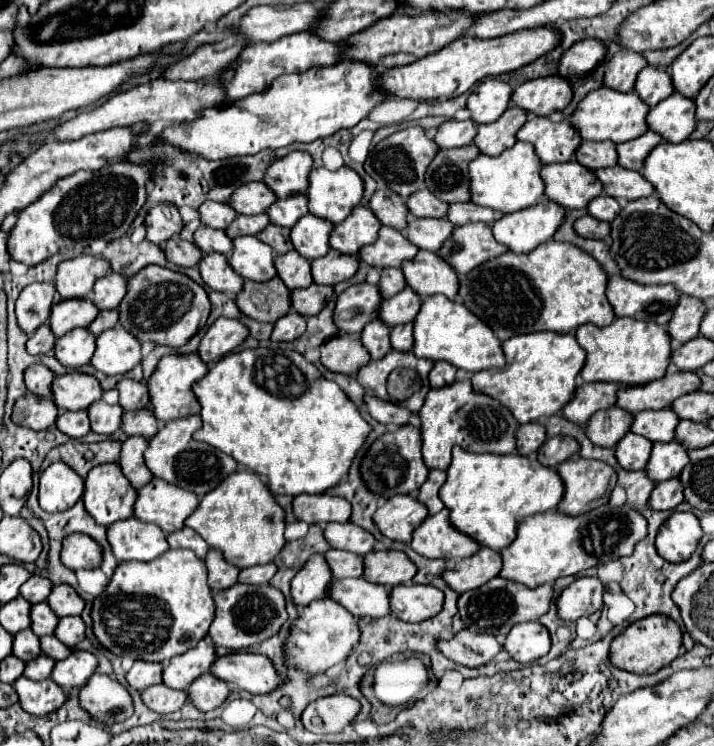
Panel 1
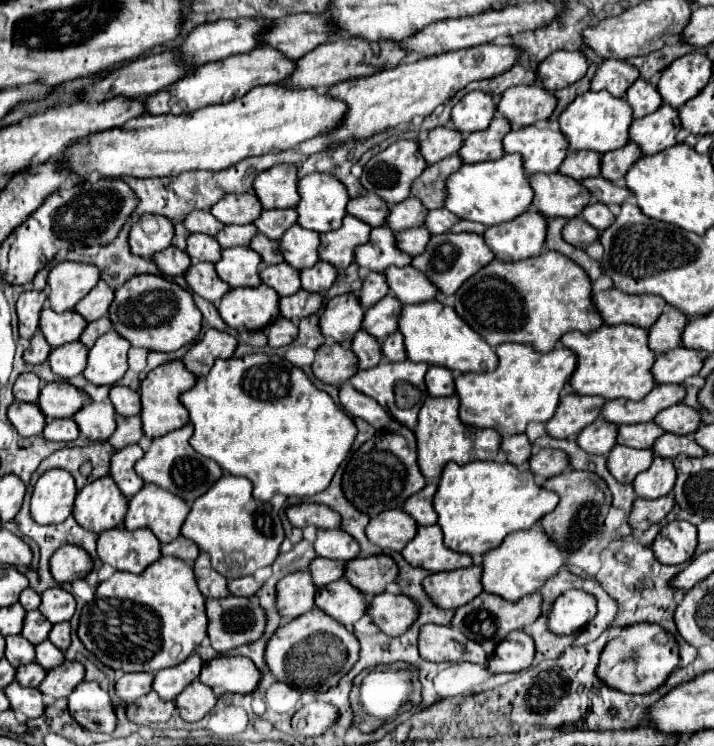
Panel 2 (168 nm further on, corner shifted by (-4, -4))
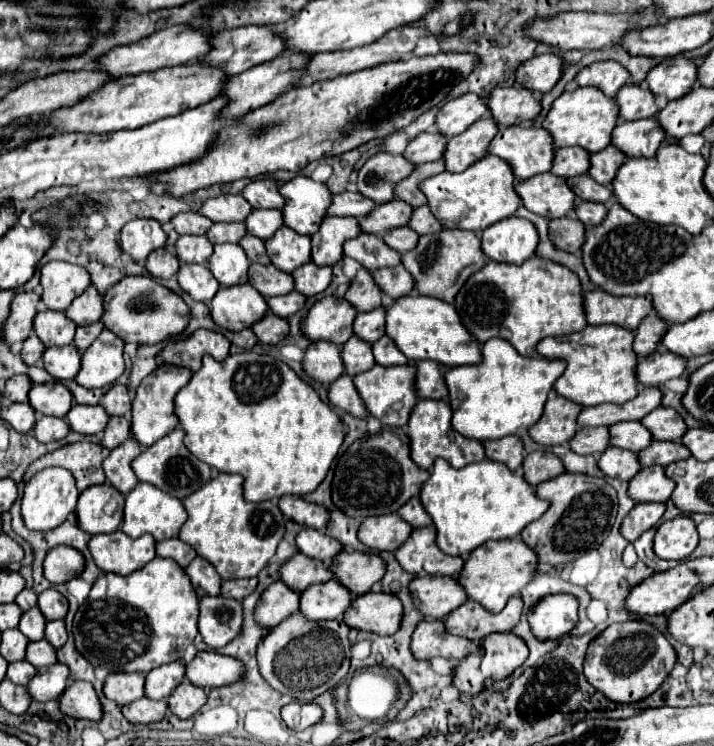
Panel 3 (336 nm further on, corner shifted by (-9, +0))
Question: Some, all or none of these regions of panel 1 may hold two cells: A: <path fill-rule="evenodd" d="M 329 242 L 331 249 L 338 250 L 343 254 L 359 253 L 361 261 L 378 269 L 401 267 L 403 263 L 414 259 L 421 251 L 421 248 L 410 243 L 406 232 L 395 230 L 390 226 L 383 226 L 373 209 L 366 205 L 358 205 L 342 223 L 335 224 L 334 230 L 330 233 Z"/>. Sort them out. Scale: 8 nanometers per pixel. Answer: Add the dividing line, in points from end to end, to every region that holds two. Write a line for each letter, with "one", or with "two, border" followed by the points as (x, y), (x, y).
A: two, border (382, 225), (377, 238), (363, 246), (359, 252)

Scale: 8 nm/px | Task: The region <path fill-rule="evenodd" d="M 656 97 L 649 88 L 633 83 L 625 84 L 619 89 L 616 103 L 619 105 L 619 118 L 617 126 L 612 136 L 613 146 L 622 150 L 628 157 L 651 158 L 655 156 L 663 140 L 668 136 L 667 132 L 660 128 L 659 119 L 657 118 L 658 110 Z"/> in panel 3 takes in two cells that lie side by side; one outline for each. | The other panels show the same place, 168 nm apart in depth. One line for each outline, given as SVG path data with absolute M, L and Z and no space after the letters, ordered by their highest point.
M633 83L619 89L616 103L619 105L620 121L635 121L658 115L656 97L649 88Z
M655 115L635 121L618 121L611 144L628 157L651 158L667 136Z

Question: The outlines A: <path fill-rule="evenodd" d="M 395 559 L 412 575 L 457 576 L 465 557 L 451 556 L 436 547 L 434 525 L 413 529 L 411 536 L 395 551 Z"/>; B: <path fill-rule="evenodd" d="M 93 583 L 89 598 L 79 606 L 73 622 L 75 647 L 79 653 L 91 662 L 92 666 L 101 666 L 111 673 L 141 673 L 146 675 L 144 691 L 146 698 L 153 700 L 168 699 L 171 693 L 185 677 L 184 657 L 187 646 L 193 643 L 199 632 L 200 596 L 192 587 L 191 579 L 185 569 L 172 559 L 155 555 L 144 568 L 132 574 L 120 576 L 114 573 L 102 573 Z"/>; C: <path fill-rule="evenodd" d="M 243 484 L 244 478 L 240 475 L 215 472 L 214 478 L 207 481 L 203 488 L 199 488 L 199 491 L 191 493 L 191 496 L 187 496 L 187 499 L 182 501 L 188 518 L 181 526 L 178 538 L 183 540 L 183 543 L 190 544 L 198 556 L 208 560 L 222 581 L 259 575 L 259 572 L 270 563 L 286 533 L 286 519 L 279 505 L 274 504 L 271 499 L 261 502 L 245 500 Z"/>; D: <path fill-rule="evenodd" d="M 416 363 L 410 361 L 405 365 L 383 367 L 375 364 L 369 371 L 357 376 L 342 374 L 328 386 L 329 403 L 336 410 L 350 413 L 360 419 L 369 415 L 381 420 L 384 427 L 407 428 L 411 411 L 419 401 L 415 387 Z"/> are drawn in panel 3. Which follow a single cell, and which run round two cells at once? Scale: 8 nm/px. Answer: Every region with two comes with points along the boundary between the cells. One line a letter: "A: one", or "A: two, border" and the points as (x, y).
A: one
B: two, border (182, 659), (159, 665), (151, 669), (146, 675)
C: one
D: two, border (352, 377), (354, 387), (369, 414)

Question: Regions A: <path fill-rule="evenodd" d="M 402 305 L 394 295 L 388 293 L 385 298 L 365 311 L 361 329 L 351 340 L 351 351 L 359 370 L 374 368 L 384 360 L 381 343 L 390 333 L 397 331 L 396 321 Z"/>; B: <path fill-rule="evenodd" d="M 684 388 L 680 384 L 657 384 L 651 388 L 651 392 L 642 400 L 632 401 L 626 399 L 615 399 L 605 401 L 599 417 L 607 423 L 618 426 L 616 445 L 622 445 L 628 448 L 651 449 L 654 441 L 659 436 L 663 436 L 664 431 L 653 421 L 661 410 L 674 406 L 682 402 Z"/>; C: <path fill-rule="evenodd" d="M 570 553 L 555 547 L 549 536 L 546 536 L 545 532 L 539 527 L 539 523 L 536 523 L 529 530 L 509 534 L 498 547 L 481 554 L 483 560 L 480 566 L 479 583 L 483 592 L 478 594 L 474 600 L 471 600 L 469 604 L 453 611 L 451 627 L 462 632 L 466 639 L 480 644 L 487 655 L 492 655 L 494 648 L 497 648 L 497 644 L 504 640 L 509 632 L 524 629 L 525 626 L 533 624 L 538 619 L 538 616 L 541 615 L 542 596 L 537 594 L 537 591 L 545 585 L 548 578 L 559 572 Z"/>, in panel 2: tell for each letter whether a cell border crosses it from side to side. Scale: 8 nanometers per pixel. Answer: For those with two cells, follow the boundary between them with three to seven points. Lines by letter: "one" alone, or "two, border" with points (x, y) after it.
A: two, border (361, 329), (372, 335), (380, 343)
B: two, border (652, 421), (635, 423), (618, 426)
C: two, border (483, 591), (508, 602), (512, 602), (529, 593), (536, 593)

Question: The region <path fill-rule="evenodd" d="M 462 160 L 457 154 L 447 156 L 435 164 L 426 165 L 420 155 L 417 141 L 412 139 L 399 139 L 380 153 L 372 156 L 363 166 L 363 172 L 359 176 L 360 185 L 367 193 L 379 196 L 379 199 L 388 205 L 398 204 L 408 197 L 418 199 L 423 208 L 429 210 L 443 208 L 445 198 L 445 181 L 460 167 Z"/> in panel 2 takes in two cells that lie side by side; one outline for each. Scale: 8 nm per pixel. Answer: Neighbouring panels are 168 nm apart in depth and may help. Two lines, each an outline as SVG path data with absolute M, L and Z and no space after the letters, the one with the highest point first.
M399 139L380 153L372 156L363 166L363 172L359 176L360 185L367 193L379 196L379 199L388 205L398 204L410 197L411 184L426 168L426 162L422 159L417 141L412 139Z
M457 154L447 156L435 164L429 164L411 184L410 197L418 199L423 208L429 210L443 208L445 198L445 181L460 167L462 160Z

